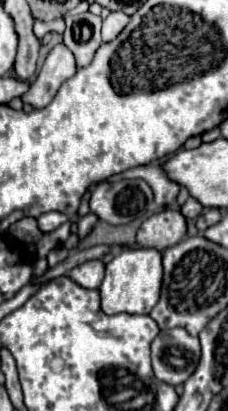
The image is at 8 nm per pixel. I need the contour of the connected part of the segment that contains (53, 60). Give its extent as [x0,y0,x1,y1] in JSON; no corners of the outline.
[21,43,77,109]

